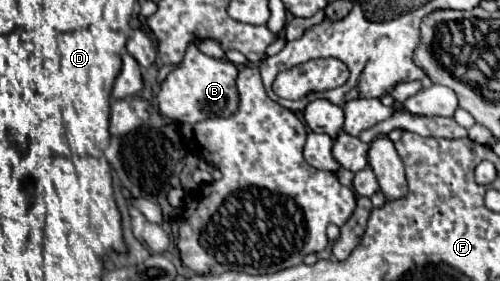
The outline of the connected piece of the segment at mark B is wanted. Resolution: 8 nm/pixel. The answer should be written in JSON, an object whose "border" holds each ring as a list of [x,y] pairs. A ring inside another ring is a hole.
{"border":[[[191,43],[185,51],[183,61],[177,69],[173,69],[163,83],[155,89],[155,105],[157,111],[171,119],[173,123],[199,123],[209,117],[229,117],[233,109],[237,107],[237,67],[231,61],[213,59],[197,49],[195,43]]]}

